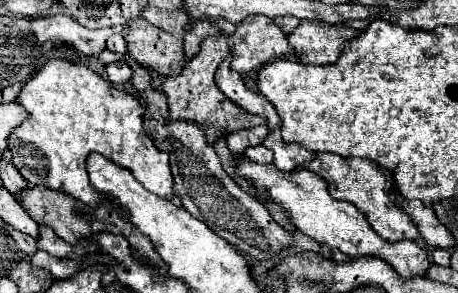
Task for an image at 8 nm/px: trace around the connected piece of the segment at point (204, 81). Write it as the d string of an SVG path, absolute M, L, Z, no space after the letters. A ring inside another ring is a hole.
M226 34L216 36L206 36L202 40L200 52L188 60L178 76L168 76L164 80L164 94L168 96L168 108L170 108L170 120L194 120L204 126L208 142L214 142L220 134L240 130L240 128L252 128L266 124L266 118L256 116L256 114L246 114L246 110L238 110L238 104L230 102L222 90L216 86L216 70L222 62L222 58L230 56L230 38Z

